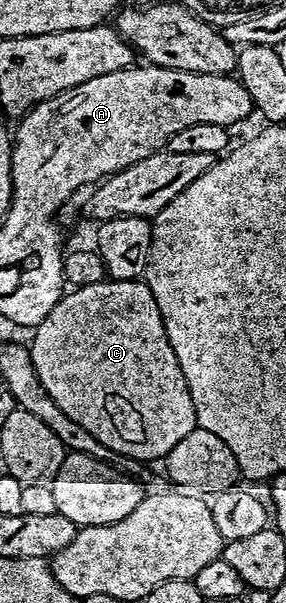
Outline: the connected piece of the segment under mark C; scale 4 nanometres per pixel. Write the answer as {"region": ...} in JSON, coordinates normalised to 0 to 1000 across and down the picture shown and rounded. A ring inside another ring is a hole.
{"region":[[[374,464],[248,479],[241,484],[220,486],[217,496],[182,511],[182,517],[168,517],[168,524],[154,524],[154,531],[126,542],[115,554],[119,569],[105,567],[98,575],[108,600],[136,624],[140,637],[154,637],[168,657],[182,657],[182,663],[196,663],[210,678],[252,697],[266,697],[266,703],[308,710],[308,716],[322,716],[322,723],[336,723],[336,730],[350,730],[350,736],[378,736],[378,743],[441,753],[451,760],[500,763],[552,760],[552,763],[566,763],[577,761],[587,750],[601,750],[601,743],[615,743],[615,736],[629,736],[629,730],[643,730],[643,723],[657,723],[657,716],[671,716],[689,708],[685,677],[671,670],[671,650],[657,650],[657,630],[643,630],[643,617],[629,617],[629,604],[615,597],[615,584],[601,584],[601,570],[587,564],[587,551],[573,544],[573,531],[559,524],[559,511],[545,504],[545,491],[531,491],[507,466],[402,468]]]}

